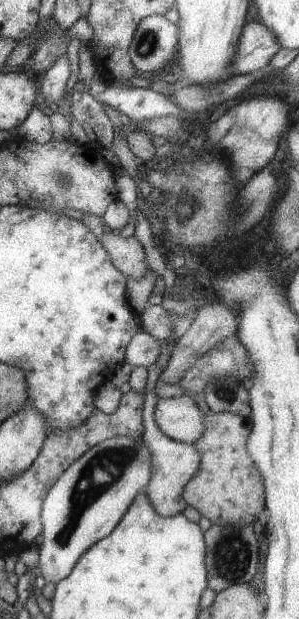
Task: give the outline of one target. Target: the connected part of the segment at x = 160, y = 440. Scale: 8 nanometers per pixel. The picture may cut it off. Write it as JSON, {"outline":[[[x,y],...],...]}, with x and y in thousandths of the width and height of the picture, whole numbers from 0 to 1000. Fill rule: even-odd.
{"outline":[[[525,585],[488,593],[492,611],[482,624],[482,646],[478,646],[478,701],[468,708],[478,716],[498,724],[505,733],[505,772],[482,788],[488,801],[495,801],[498,813],[522,830],[559,835],[605,830],[622,817],[615,801],[619,784],[642,775],[645,769],[669,756],[672,733],[666,727],[635,716],[605,716],[602,712],[575,711],[559,706],[518,683],[512,666],[528,638],[518,633],[518,617],[542,591]]]}

